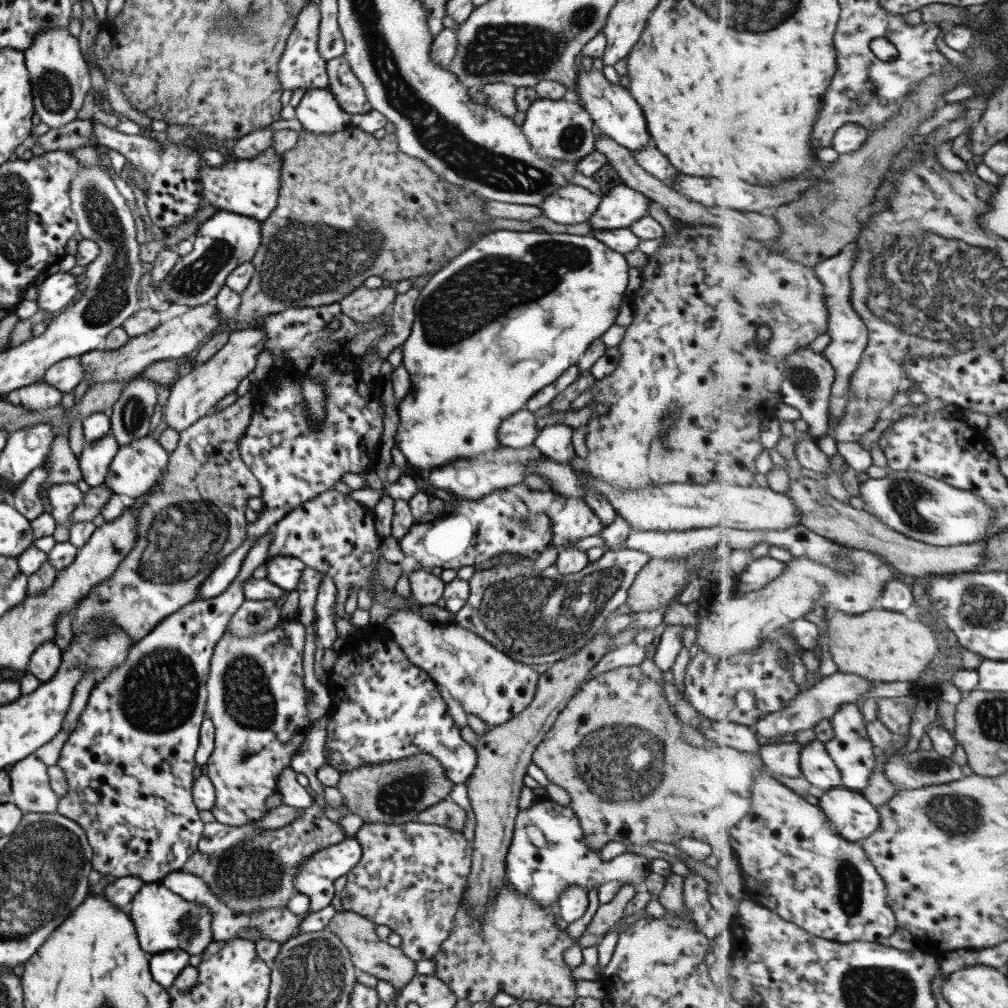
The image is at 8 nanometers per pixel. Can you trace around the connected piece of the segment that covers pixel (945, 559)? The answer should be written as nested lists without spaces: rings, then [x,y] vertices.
[[[800,477],[791,481],[791,487],[785,492],[795,500],[801,512],[802,524],[812,532],[827,537],[847,547],[867,549],[881,555],[894,570],[910,574],[914,577],[927,575],[947,575],[949,573],[967,572],[983,567],[987,563],[987,541],[979,540],[973,544],[961,546],[935,546],[927,544],[905,533],[898,532],[884,524],[879,517],[865,510],[857,510],[848,502],[837,500],[829,494],[824,482],[808,477]]]

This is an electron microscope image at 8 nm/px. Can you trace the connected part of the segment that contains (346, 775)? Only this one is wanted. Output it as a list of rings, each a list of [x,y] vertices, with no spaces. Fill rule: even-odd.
[[[415,753],[407,758],[395,759],[386,763],[368,764],[350,771],[340,773],[335,787],[341,793],[341,800],[349,809],[349,814],[355,814],[365,823],[382,822],[385,824],[401,824],[417,821],[418,814],[433,804],[448,798],[453,783],[447,779],[441,763],[427,753]]]

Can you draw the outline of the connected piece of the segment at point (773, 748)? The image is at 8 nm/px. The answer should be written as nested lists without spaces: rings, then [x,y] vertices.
[[[795,741],[763,745],[760,754],[765,766],[771,772],[787,776],[787,778],[803,778],[801,764],[803,746]]]

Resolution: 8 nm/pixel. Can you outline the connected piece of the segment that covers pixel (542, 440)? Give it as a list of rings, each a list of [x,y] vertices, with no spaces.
[[[565,425],[544,427],[533,440],[533,446],[543,458],[557,463],[569,464],[574,458],[574,450],[571,445],[573,429]]]

